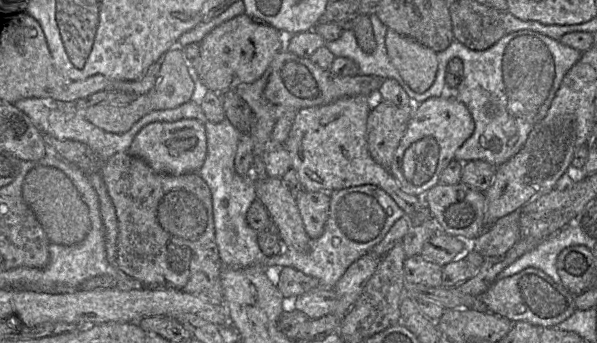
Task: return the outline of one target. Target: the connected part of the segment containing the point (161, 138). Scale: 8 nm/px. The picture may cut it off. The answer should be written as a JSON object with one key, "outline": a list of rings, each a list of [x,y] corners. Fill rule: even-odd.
{"outline":[[[182,119],[175,122],[150,123],[137,133],[127,152],[141,158],[160,174],[197,173],[204,164],[207,153],[204,122],[199,119]]]}

